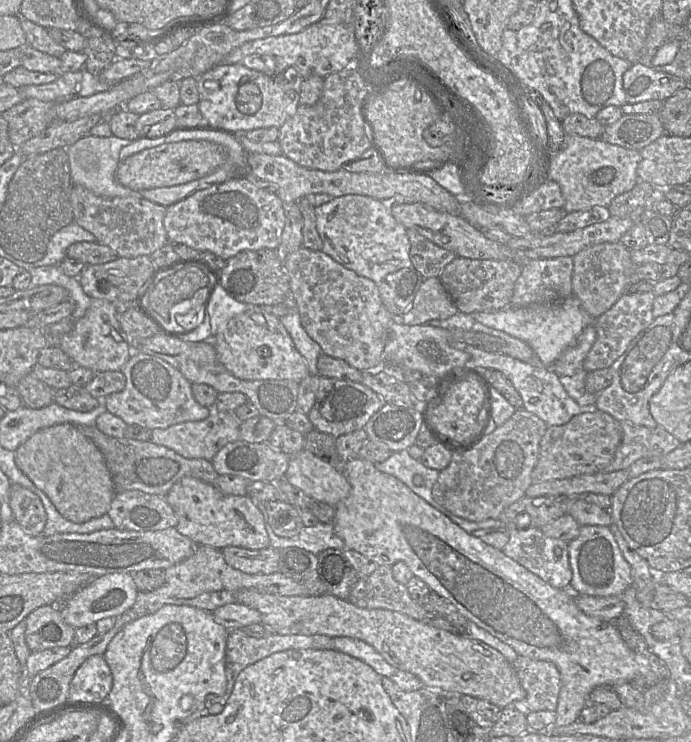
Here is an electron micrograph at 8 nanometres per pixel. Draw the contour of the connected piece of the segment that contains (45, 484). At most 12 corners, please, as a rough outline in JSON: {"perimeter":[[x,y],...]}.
{"perimeter":[[74,424],[40,429],[16,466],[65,519],[109,511],[104,456]]}

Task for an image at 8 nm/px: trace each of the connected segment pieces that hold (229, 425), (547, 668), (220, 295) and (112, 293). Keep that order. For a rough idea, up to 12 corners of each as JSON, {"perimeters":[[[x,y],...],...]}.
{"perimeters":[[[233,412],[151,430],[151,442],[211,462],[240,439]],[[522,655],[512,665],[526,696],[511,706],[524,715],[555,711],[556,665]],[[218,283],[207,304],[211,336],[248,309]],[[147,255],[86,265],[84,293],[125,307],[154,266]]]}

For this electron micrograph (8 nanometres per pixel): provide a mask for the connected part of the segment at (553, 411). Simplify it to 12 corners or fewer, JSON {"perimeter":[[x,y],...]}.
{"perimeter":[[459,311],[423,325],[483,333],[452,342],[469,364],[501,372],[548,427],[584,409],[522,340]]}

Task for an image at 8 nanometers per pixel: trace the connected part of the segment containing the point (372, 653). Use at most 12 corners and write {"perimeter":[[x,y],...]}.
{"perimeter":[[333,638],[333,649],[368,664],[382,677],[397,670],[368,643]]}

